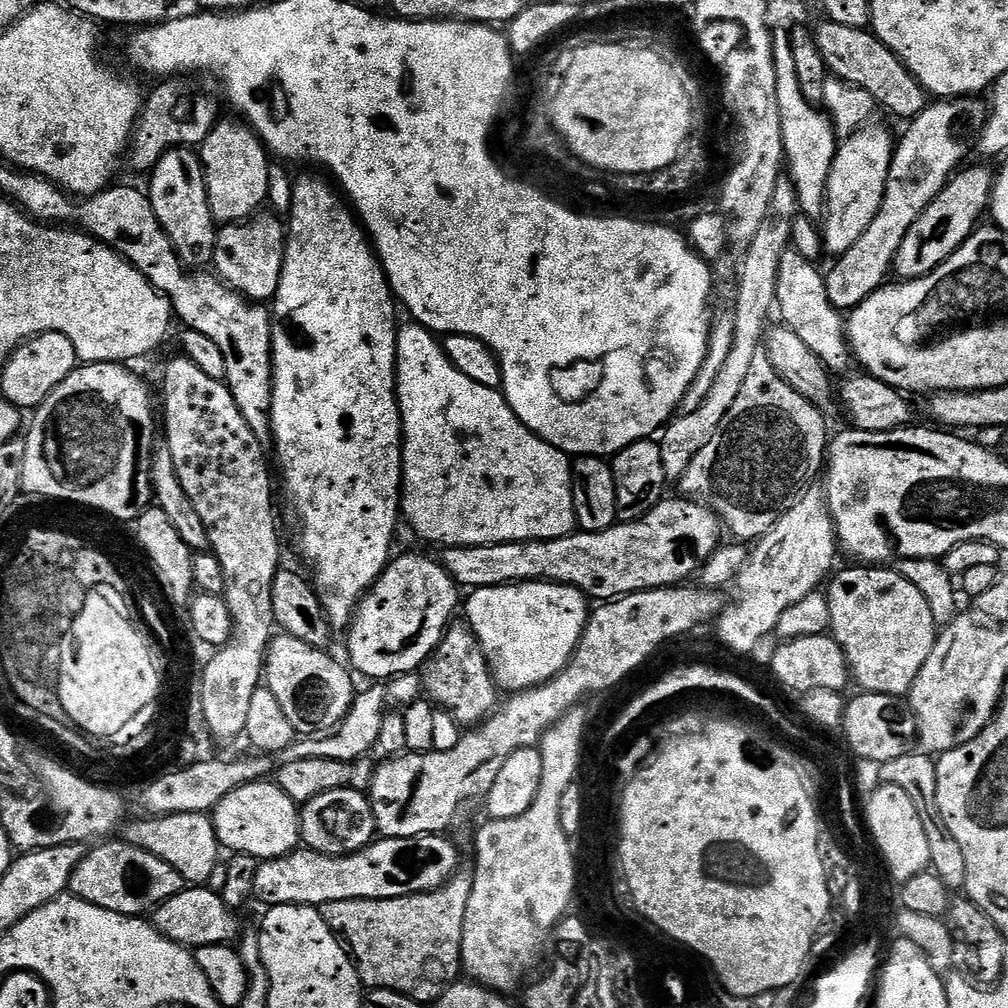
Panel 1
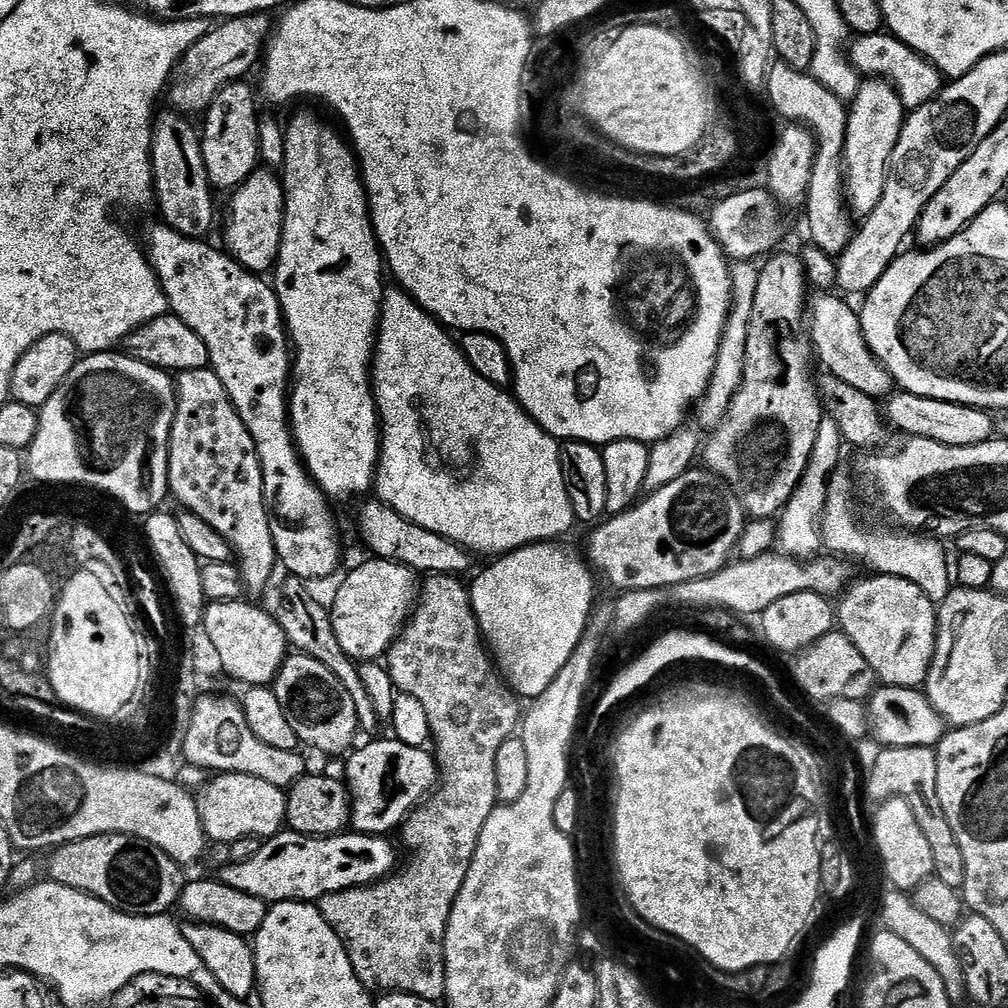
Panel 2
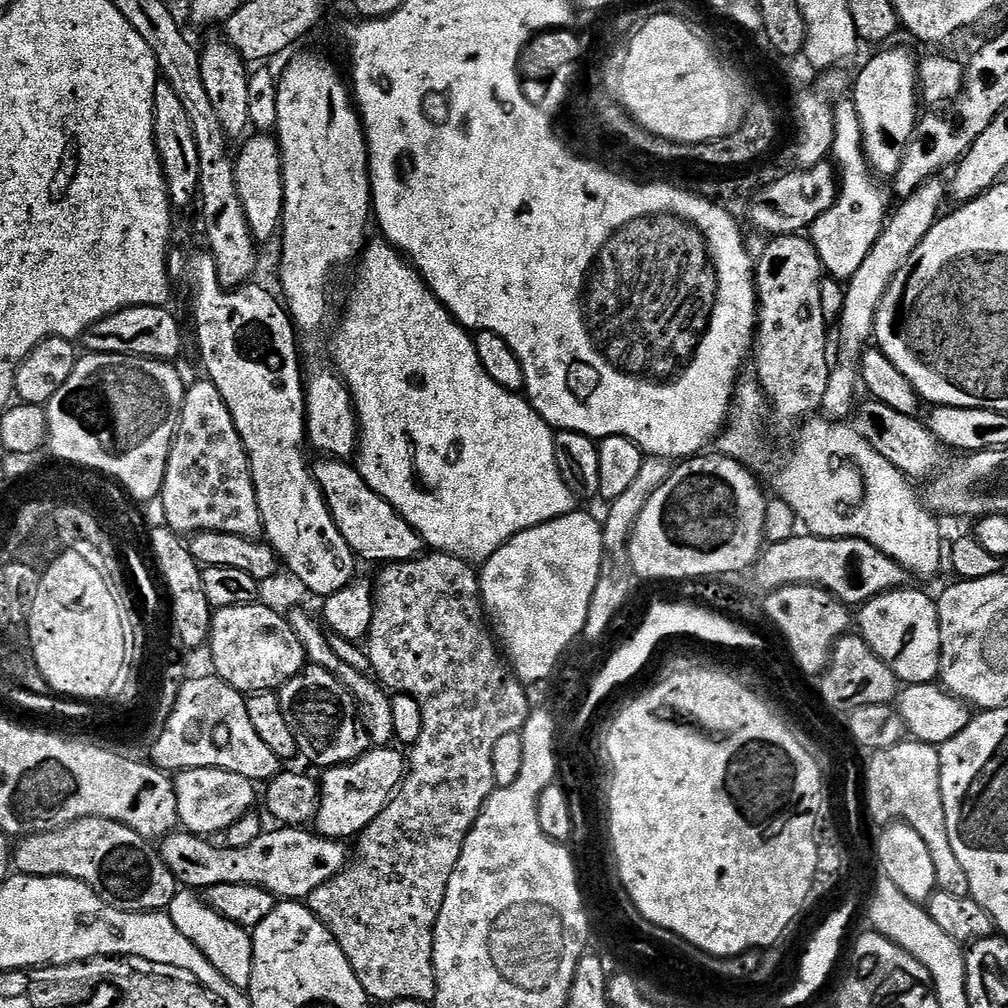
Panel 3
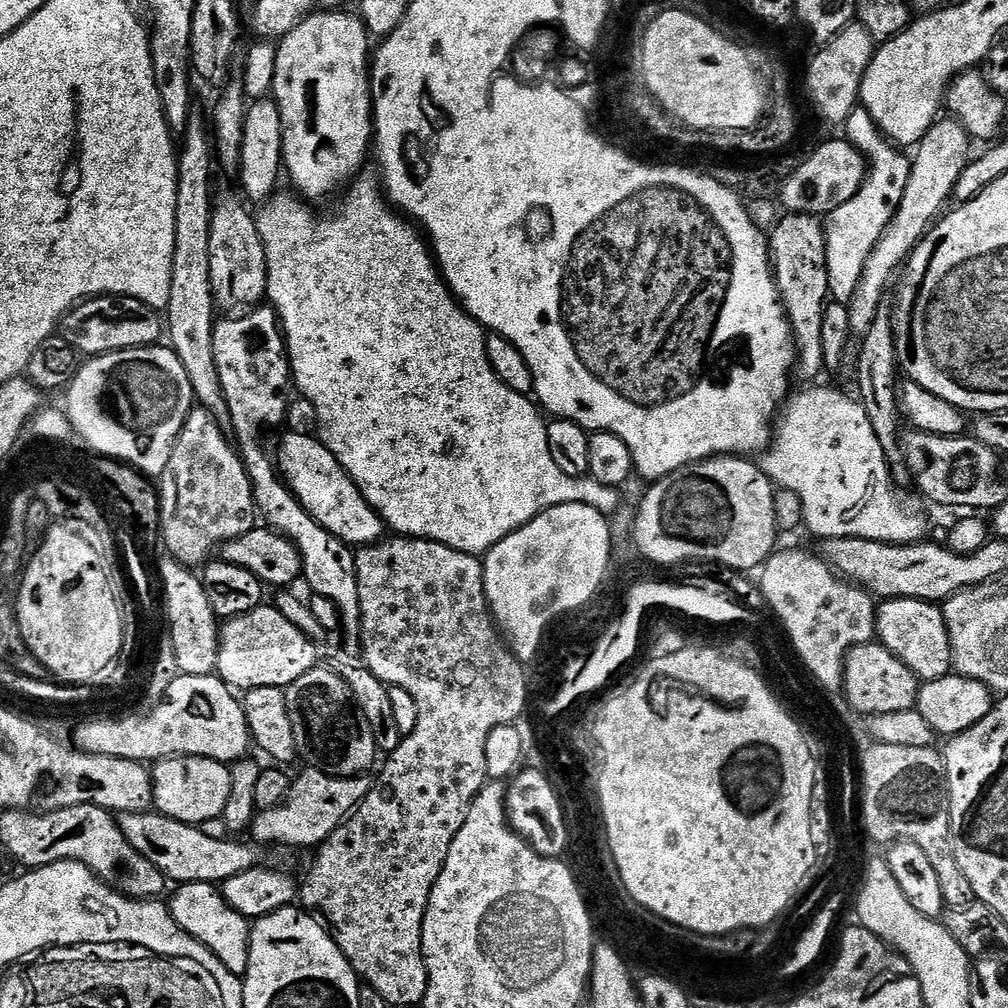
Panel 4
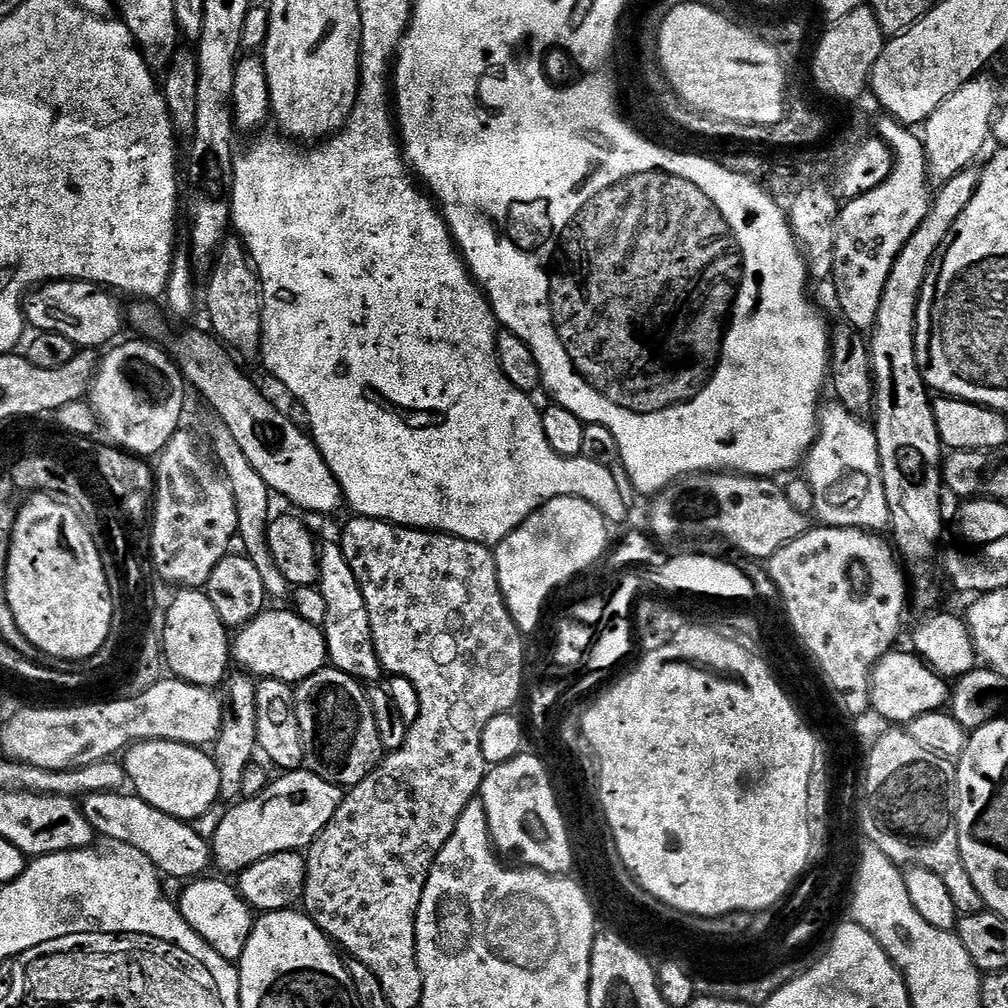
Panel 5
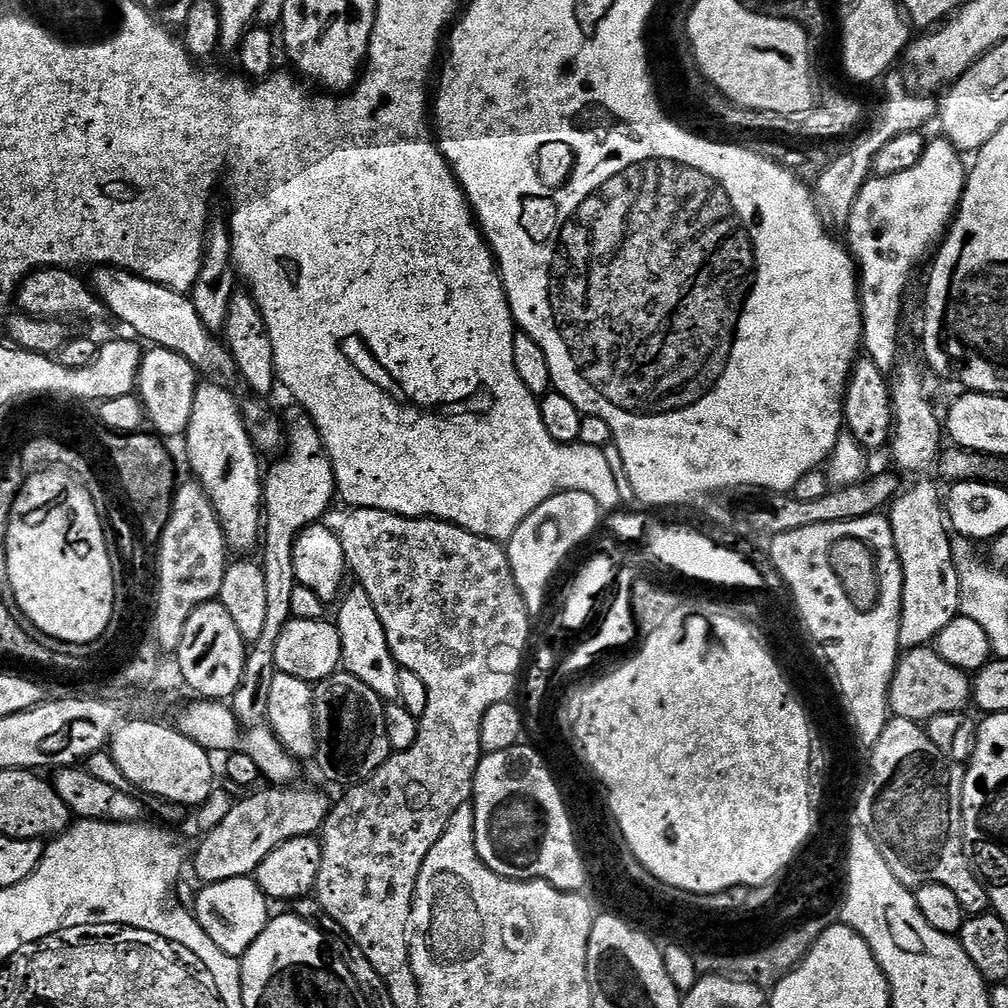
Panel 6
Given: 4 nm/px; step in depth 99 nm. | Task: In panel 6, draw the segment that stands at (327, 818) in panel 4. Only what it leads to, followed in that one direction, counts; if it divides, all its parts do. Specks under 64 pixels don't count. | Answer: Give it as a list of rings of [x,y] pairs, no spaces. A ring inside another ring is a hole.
[[[268,786],[265,792],[253,791],[245,800],[240,800],[220,821],[216,828],[208,832],[208,837],[200,844],[196,852],[196,876],[201,885],[214,882],[226,882],[226,878],[252,876],[258,865],[264,861],[282,842],[290,842],[290,838],[316,836],[323,829],[330,811],[330,800],[327,800],[316,788],[300,788],[301,786]]]

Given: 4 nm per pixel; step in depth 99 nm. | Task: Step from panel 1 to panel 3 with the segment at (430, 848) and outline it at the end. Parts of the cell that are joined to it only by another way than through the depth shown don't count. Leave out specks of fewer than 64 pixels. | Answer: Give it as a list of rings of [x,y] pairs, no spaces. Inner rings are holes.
[[[276,826],[273,829],[273,832],[264,830],[250,846],[241,849],[220,844],[219,848],[212,844],[216,842],[211,839],[177,830],[163,837],[158,851],[185,889],[207,890],[226,882],[234,882],[246,886],[262,886],[270,895],[284,902],[307,901],[310,893],[318,886],[347,867],[347,845],[343,841],[326,839],[319,833],[300,826]]]

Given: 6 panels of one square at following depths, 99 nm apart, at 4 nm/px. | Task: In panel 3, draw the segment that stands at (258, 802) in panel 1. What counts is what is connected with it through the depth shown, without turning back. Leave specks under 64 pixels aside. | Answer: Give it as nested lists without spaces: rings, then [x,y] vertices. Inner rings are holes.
[[[185,768],[183,772],[177,772],[174,776],[174,783],[176,785],[176,797],[178,798],[178,814],[180,815],[180,824],[183,831],[190,832],[194,836],[202,836],[205,838],[215,837],[215,832],[218,834],[224,834],[232,823],[238,822],[248,812],[253,811],[254,803],[258,800],[258,792],[256,796],[257,785],[253,781],[242,778],[242,774],[234,774],[233,772],[227,772],[226,770],[218,770],[217,768]]]

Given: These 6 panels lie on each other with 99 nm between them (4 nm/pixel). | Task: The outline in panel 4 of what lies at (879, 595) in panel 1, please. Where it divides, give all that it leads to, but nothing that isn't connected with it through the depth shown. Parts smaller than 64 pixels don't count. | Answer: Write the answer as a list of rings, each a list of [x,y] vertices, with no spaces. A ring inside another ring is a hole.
[[[885,599],[876,613],[876,636],[921,681],[937,680],[953,671],[948,627],[937,605],[926,600]]]

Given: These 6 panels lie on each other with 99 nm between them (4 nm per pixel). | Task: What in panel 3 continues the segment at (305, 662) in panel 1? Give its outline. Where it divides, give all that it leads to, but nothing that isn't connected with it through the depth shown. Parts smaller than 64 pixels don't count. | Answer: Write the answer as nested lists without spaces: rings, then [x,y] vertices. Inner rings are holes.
[[[315,666],[301,668],[299,674],[290,678],[278,689],[282,714],[286,718],[286,726],[294,734],[297,753],[305,756],[312,764],[317,764],[320,770],[337,768],[339,764],[349,764],[352,760],[364,755],[370,747],[368,734],[362,730],[362,717],[358,711],[355,697],[344,688],[342,682],[326,669]]]

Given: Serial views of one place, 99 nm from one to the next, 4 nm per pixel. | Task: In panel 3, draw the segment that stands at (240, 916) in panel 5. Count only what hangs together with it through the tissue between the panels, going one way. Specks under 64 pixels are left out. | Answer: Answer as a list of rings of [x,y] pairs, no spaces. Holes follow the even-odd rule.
[[[178,890],[174,898],[169,902],[167,909],[168,917],[178,926],[178,930],[218,970],[220,980],[229,989],[240,988],[247,990],[250,986],[250,974],[254,970],[254,946],[252,945],[252,933],[249,929],[243,928],[241,924],[230,922],[230,918],[222,918],[218,910],[208,905],[207,899],[196,890]]]

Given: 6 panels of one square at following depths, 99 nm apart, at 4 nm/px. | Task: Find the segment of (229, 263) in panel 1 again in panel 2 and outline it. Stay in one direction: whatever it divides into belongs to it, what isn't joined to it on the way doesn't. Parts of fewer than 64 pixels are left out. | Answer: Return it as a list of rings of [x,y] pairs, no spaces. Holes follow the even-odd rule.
[[[257,170],[250,173],[230,197],[228,225],[224,228],[228,255],[248,272],[271,273],[280,253],[284,229],[284,185],[281,177],[270,170]]]

